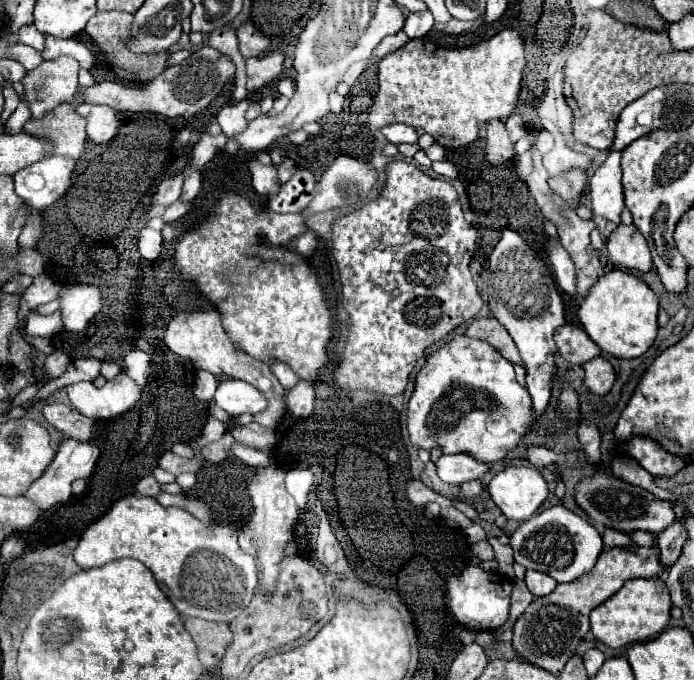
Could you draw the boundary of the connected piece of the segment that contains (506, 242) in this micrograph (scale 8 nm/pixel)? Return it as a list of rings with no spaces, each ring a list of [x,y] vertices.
[[[502,229],[502,239],[490,253],[488,263],[488,295],[492,315],[506,327],[516,343],[526,367],[528,391],[532,395],[532,417],[540,417],[550,401],[552,383],[556,375],[554,367],[554,331],[564,325],[564,303],[554,283],[554,275],[548,263],[536,255],[536,251],[512,229]]]

